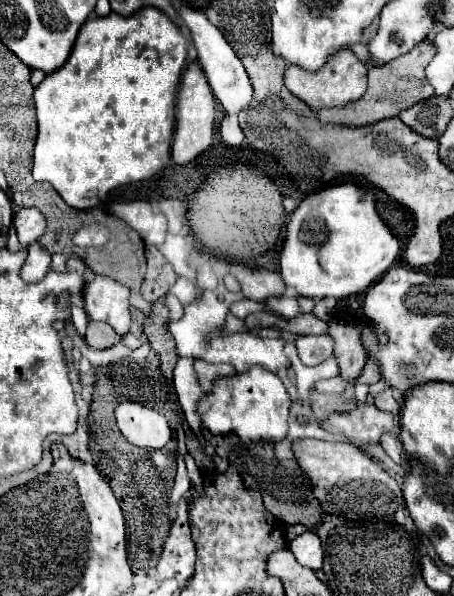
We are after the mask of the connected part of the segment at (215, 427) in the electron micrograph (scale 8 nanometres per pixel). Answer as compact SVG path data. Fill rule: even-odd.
M260 366L233 377L219 377L213 381L211 391L199 399L197 413L205 429L213 435L237 435L243 443L271 441L277 443L287 437L287 417L289 417L289 393L283 381Z

